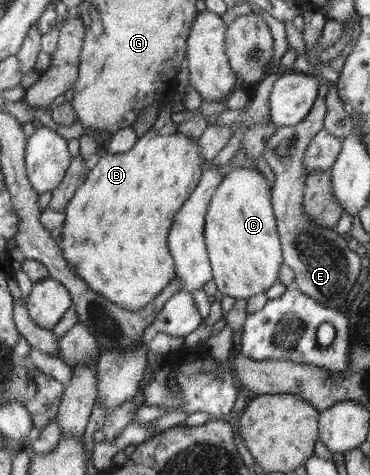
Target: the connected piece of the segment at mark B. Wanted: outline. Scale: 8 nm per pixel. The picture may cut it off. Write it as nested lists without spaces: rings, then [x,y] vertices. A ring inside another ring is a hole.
[[[166,104],[151,129],[139,137],[129,151],[103,153],[101,159],[91,166],[63,214],[63,257],[93,293],[129,311],[144,308],[175,278],[174,257],[169,251],[167,233],[202,175],[201,163],[204,160],[199,155],[198,143],[177,130],[178,124],[171,120],[171,114],[171,104]]]

